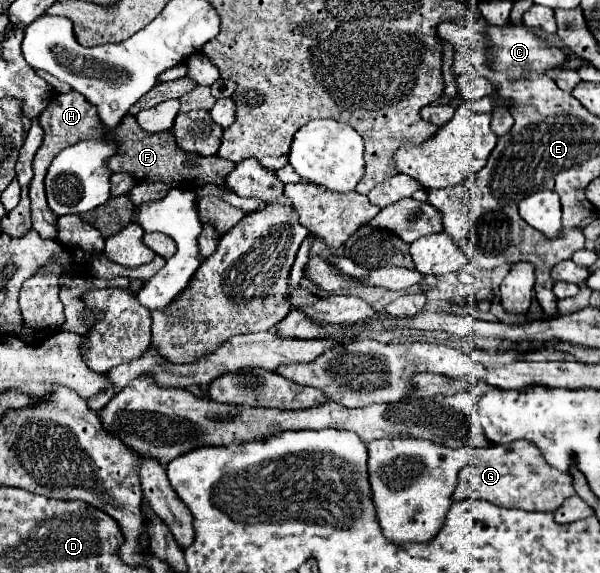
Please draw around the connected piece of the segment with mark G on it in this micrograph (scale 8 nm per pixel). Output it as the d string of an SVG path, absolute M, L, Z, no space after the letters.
M516 440L504 446L476 448L474 460L458 474L458 486L452 494L452 500L486 500L504 508L554 512L568 496L574 494L572 476L568 472L552 468L532 442Z

